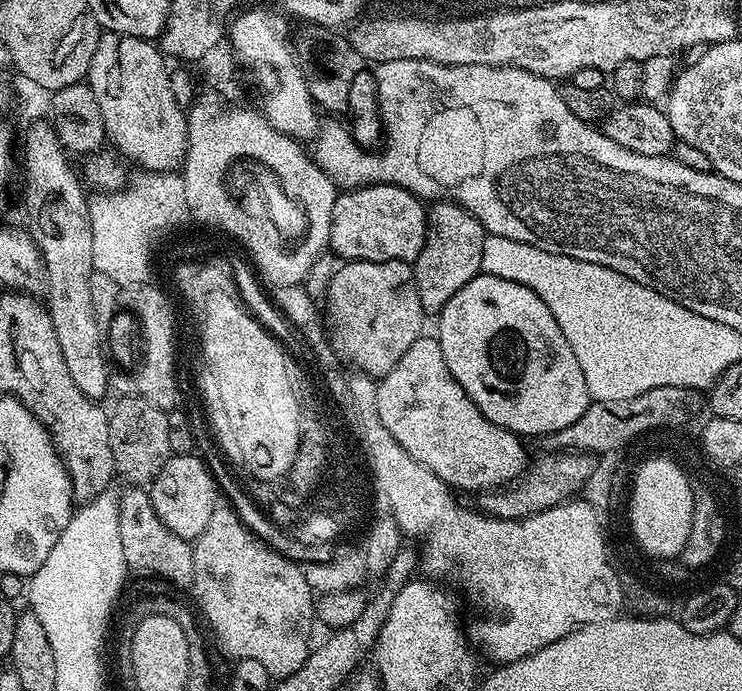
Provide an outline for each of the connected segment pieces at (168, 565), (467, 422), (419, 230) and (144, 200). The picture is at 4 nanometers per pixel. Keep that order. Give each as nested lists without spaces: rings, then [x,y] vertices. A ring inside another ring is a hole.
[[[128,486],[125,492],[119,493],[120,505],[118,506],[118,531],[122,538],[122,558],[126,558],[129,569],[133,573],[145,572],[148,576],[161,576],[172,584],[191,585],[194,574],[194,554],[189,541],[178,538],[176,534],[169,531],[152,506],[151,495],[143,487]]]
[[[421,334],[398,358],[398,366],[379,377],[378,418],[390,430],[399,446],[426,470],[438,474],[453,490],[491,492],[512,483],[530,463],[525,441],[516,433],[490,422],[478,406],[458,386],[446,358],[442,358],[440,341],[432,334]]]
[[[365,184],[363,188],[349,188],[341,191],[334,202],[334,210],[330,214],[331,251],[336,251],[341,261],[365,260],[366,262],[390,262],[402,260],[415,262],[424,245],[428,233],[428,214],[425,201],[399,188],[397,184]]]
[[[140,174],[133,184],[128,182],[117,191],[93,195],[88,209],[94,234],[92,267],[106,274],[106,278],[114,278],[119,286],[149,279],[148,263],[152,260],[152,248],[158,244],[157,235],[188,216],[184,181],[176,174]]]

